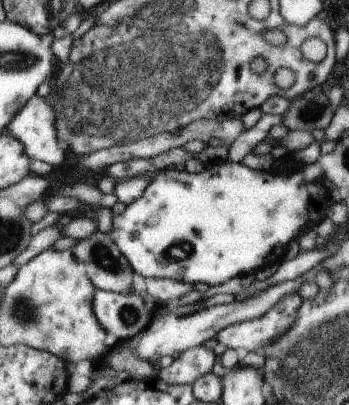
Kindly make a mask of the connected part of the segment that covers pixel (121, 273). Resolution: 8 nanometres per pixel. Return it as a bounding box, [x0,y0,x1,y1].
[71,232,138,294]

